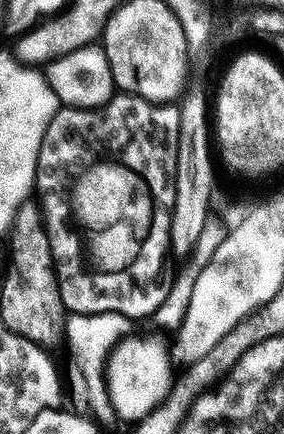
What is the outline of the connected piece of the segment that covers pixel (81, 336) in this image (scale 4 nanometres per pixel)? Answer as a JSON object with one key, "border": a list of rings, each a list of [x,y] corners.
{"border":[[[74,315],[65,320],[64,346],[69,346],[69,359],[73,362],[73,383],[87,406],[99,415],[114,414],[113,400],[109,398],[107,364],[113,348],[130,334],[131,320],[126,315]]]}

